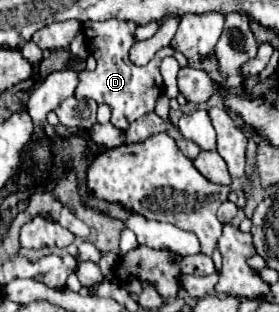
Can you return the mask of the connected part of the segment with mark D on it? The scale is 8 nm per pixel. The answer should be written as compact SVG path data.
M107 19L107 21L93 21L93 23L83 23L83 33L87 37L87 49L97 61L97 69L93 73L79 73L79 83L75 89L77 99L93 99L97 103L105 103L111 107L111 123L125 131L135 119L143 117L145 113L151 113L157 101L157 95L163 93L163 77L159 73L159 63L165 55L175 55L181 67L187 65L185 55L173 51L171 47L163 47L161 51L155 53L155 57L143 65L137 67L129 61L129 49L135 43L133 31L137 23L131 21L119 21L119 19Z

